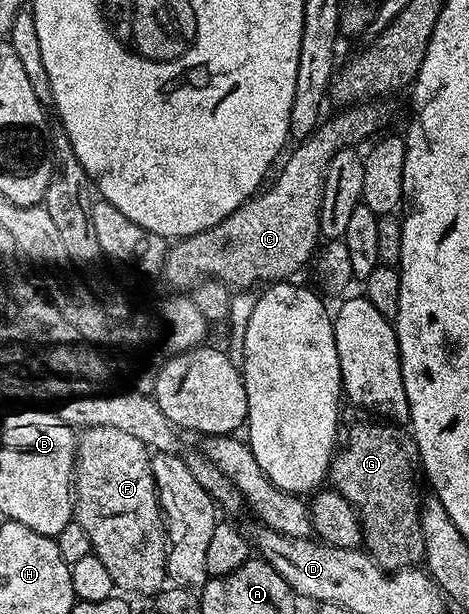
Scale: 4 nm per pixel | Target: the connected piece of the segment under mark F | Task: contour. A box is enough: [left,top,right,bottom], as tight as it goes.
[73,426,168,597]

